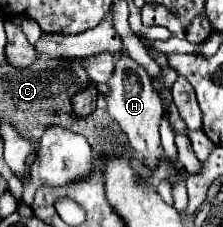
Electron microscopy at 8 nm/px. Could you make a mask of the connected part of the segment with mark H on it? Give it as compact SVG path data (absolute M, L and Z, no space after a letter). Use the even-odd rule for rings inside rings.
M120 55L114 75L108 83L112 87L112 95L108 97L108 111L110 111L112 119L128 135L128 143L132 145L136 157L140 157L148 169L156 169L162 159L158 127L160 127L160 121L164 115L164 109L162 109L160 97L154 93L154 89L150 85L150 75L128 55Z

